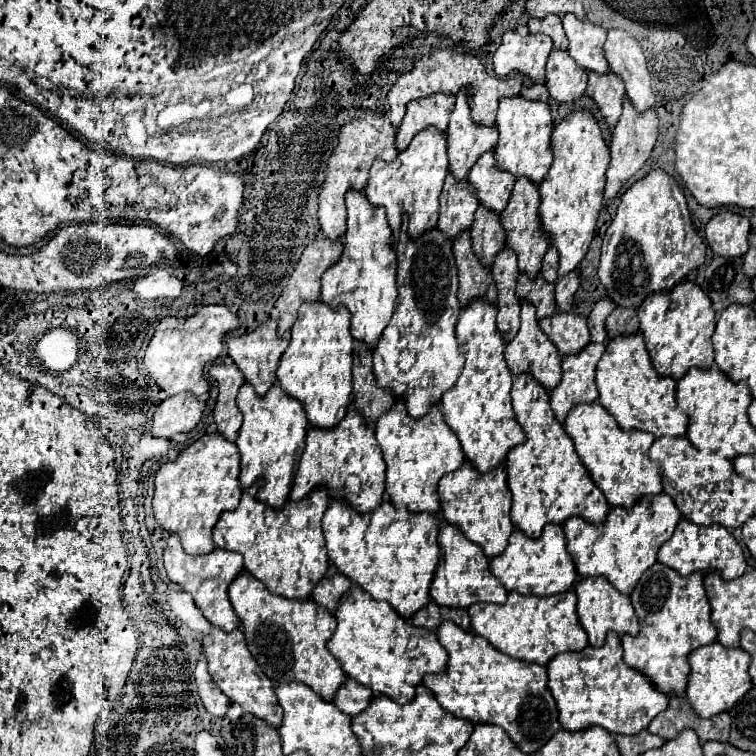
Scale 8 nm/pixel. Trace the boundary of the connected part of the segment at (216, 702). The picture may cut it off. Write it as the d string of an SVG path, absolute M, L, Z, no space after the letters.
M202 655L196 667L196 687L198 687L198 695L206 707L206 711L214 717L226 717L230 699L220 691L220 687L212 681L208 667L206 667L206 657Z

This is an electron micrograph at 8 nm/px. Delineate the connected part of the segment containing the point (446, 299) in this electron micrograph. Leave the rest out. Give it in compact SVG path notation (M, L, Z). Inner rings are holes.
M432 229L420 239L410 239L400 231L396 245L398 255L398 305L384 329L384 335L374 355L374 375L382 389L404 401L408 415L422 419L428 409L440 403L444 391L456 385L464 367L462 351L456 339L456 319L460 315L460 303L456 299L458 275L452 255L452 243Z

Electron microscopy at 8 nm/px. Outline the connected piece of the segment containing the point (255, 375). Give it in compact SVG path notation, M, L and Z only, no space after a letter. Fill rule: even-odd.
M276 319L274 323L262 323L248 335L228 339L228 355L260 397L276 383L276 367L286 347L288 341L276 333Z

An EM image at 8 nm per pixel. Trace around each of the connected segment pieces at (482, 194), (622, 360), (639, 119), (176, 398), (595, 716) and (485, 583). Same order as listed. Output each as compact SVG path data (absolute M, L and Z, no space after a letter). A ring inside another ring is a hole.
M492 151L482 155L468 173L468 183L474 187L478 203L494 213L502 213L506 209L514 181L516 179L512 179L512 175L500 175L500 171L496 171Z
M640 333L628 335L628 339L608 341L608 349L596 367L596 387L600 393L598 403L616 419L620 429L646 431L654 437L686 435L688 415L676 403L676 381L656 373Z
M628 99L624 101L624 111L622 117L614 129L612 141L610 141L610 165L606 169L606 187L604 187L604 203L610 203L616 193L626 185L626 181L630 177L634 177L640 167L648 161L652 147L656 143L658 137L658 115L656 111L648 111L648 115L636 115L636 109L632 107L632 103L628 103Z
M178 393L168 399L164 399L154 417L152 417L152 429L150 433L154 437L170 439L176 433L188 433L192 431L206 409L206 401L200 401L194 393Z
M614 631L608 633L604 647L586 647L580 653L556 655L556 659L548 663L548 687L560 711L560 725L566 731L582 731L598 725L612 735L636 735L668 707L668 699L664 699L644 675L624 665L622 641Z
M448 523L440 529L438 545L442 549L442 559L440 559L440 567L436 569L436 575L434 575L434 581L430 587L430 597L436 605L468 609L472 603L478 603L478 601L496 603L496 605L506 603L508 591L490 573L488 557L484 555L484 551L476 543L470 543L456 525Z

